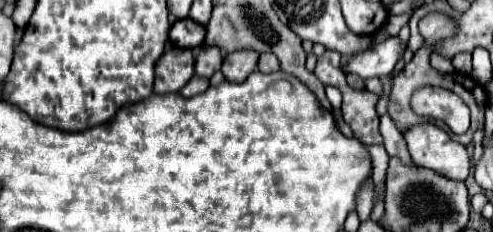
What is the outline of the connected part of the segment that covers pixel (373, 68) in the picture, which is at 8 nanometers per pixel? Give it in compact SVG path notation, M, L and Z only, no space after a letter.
M390 37L388 41L372 45L368 51L354 55L350 59L350 63L342 65L340 69L344 73L352 73L352 75L358 75L362 79L386 77L386 75L392 75L394 65L402 53L404 53L404 47L402 47L400 39Z

